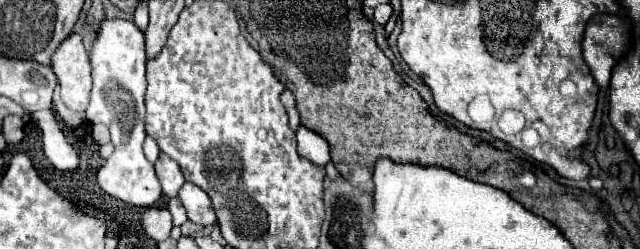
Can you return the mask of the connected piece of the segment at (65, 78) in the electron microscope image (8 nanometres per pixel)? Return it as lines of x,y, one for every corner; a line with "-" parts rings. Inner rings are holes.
70,34
52,54
50,68
56,74
60,100
70,110
86,110
92,90
90,60
80,34

